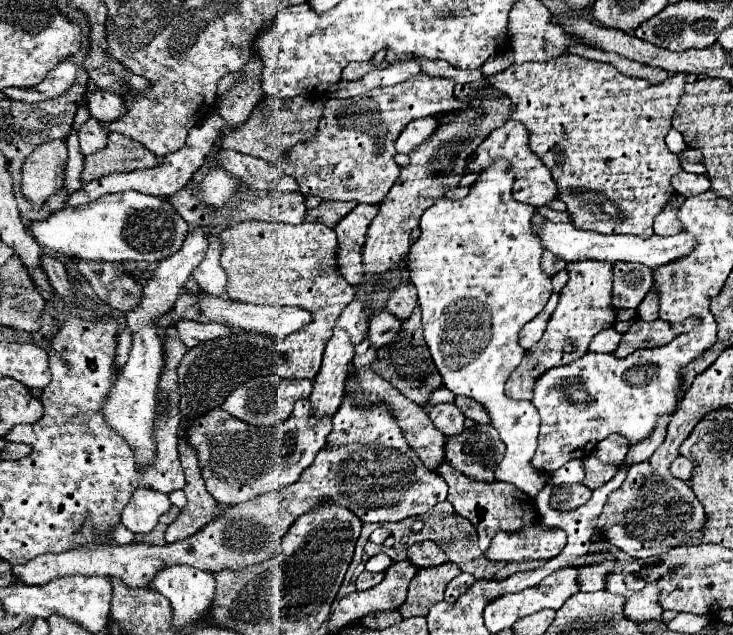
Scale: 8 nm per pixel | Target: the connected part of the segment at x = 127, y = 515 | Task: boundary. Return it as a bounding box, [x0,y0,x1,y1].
[121,490,171,532]

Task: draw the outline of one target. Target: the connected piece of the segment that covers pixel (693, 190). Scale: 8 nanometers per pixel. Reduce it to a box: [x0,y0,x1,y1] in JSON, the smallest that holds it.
[671,172,711,196]

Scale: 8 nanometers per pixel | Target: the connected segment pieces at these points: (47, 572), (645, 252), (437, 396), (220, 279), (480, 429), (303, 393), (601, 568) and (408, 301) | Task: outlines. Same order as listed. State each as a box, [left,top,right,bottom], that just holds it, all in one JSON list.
[[11,396,447,588],[533,224,697,268],[425,386,455,410],[193,234,227,296],[445,424,505,482],[223,376,311,426],[579,554,617,592],[389,284,417,320]]

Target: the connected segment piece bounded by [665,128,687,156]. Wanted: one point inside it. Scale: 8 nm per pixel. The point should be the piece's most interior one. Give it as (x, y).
(675, 141)

